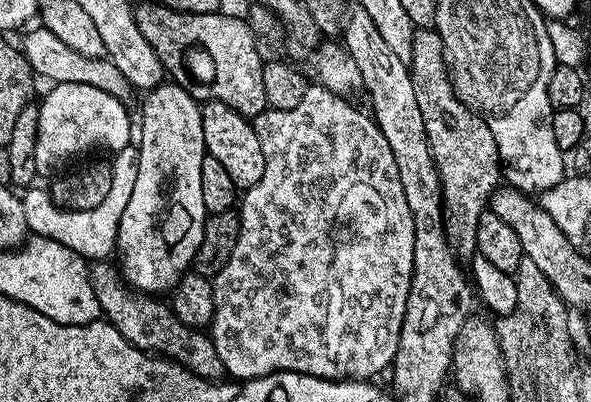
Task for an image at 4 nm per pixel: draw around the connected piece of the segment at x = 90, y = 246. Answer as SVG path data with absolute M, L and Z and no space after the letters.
M135 144L127 145L111 158L110 192L99 203L98 207L89 211L74 211L63 209L52 203L49 190L29 188L23 194L21 201L26 216L26 223L31 234L35 236L54 239L63 246L70 247L76 254L82 254L88 261L107 260L109 254L115 252L118 223L121 222L122 213L130 201L131 192L134 191L134 182L138 177L139 148Z

